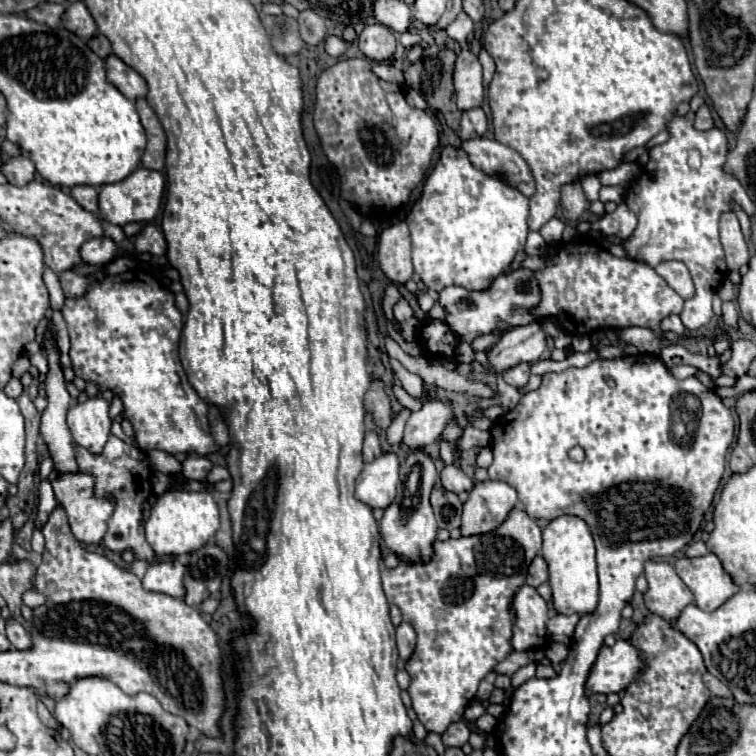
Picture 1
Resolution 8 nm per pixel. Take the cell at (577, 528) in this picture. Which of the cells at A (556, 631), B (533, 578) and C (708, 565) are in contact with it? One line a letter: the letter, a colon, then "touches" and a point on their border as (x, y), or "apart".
A: touches (567, 614)
B: touches (547, 566)
C: apart

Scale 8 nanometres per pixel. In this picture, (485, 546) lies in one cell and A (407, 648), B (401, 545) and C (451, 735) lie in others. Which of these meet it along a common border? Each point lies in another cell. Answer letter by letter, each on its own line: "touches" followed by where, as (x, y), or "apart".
A: touches (416, 637)
B: touches (420, 559)
C: touches (450, 724)

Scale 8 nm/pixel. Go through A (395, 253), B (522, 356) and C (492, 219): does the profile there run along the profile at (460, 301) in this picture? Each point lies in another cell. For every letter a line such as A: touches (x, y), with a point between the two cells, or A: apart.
A: apart
B: touches (525, 325)
C: touches (467, 289)

